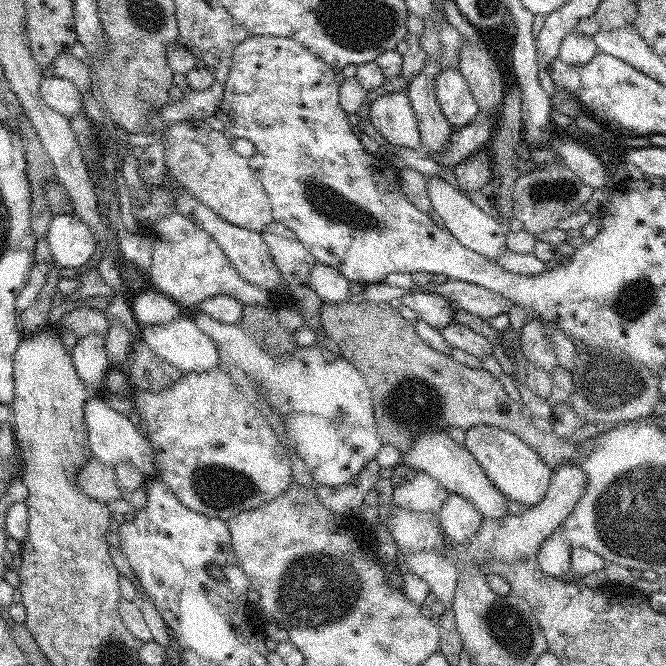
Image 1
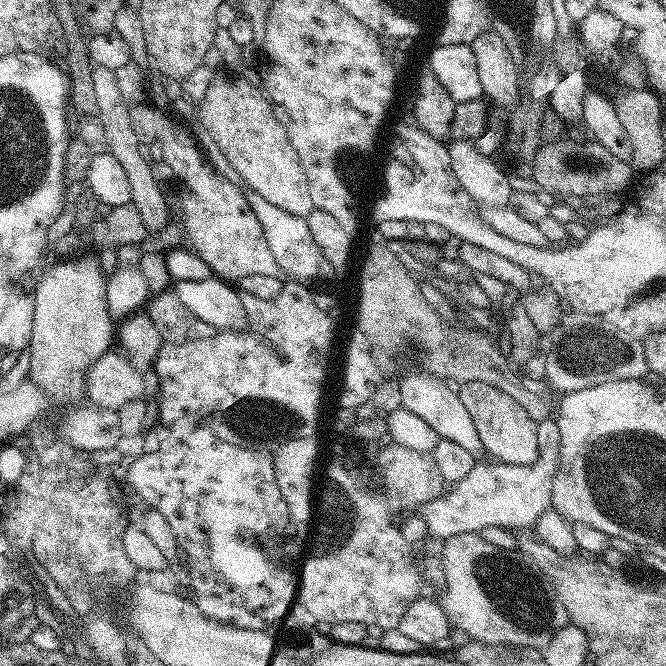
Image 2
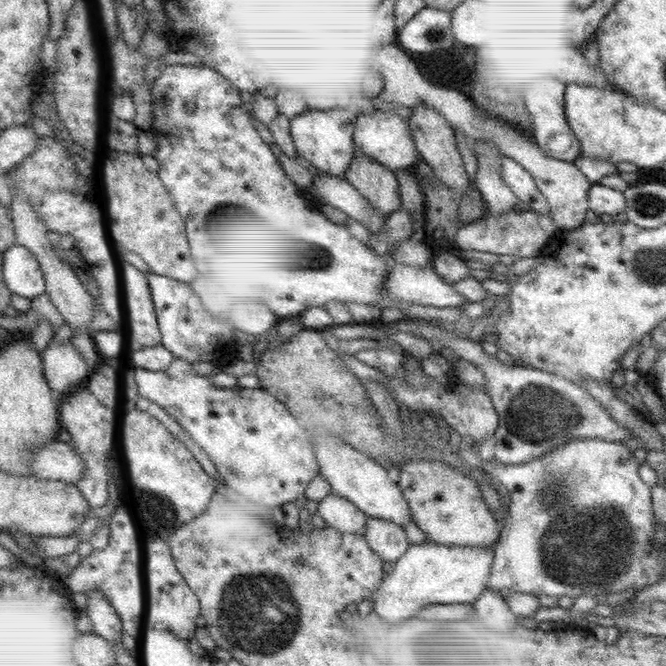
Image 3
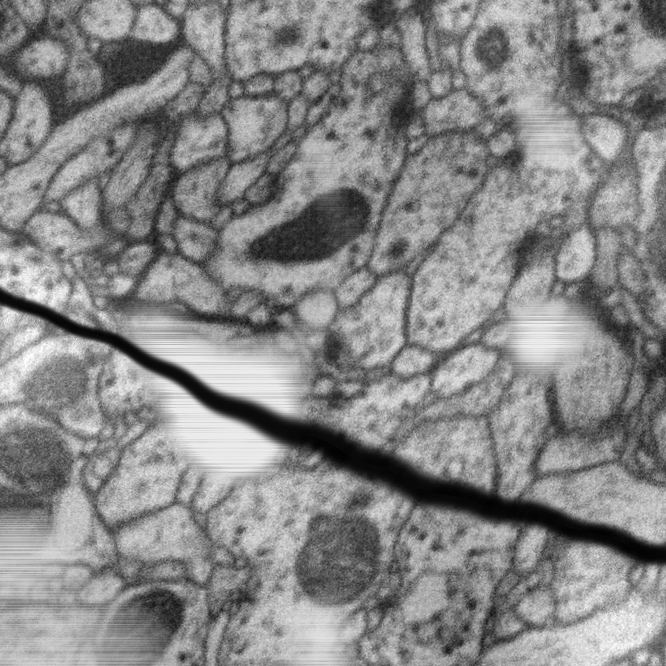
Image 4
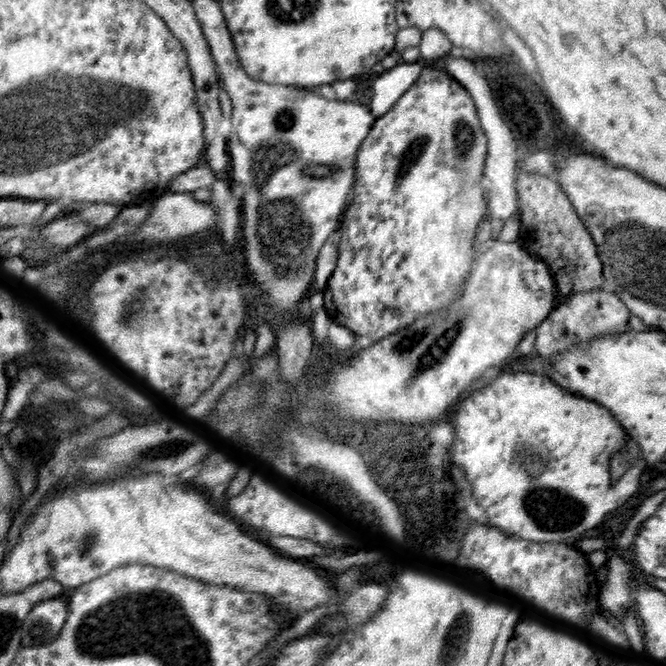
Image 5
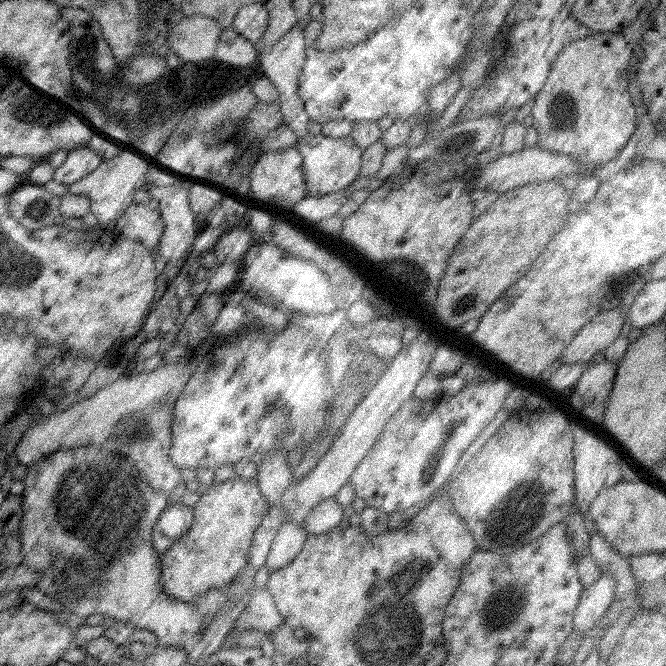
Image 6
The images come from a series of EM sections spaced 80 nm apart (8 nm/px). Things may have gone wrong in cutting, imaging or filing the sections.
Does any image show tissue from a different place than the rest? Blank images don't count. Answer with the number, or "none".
5

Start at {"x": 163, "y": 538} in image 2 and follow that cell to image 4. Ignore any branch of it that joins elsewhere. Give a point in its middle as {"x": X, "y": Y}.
{"x": 528, "y": 548}

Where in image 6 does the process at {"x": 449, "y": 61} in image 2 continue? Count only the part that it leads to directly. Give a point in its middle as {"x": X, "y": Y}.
{"x": 281, "y": 174}

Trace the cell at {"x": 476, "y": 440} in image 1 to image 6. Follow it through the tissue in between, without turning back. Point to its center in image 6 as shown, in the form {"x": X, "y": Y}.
{"x": 214, "y": 549}

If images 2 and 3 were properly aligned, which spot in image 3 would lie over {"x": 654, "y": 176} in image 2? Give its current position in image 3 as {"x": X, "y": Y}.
{"x": 575, "y": 231}

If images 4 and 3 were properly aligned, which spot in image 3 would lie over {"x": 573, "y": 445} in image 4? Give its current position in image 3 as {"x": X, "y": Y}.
{"x": 32, "y": 451}

